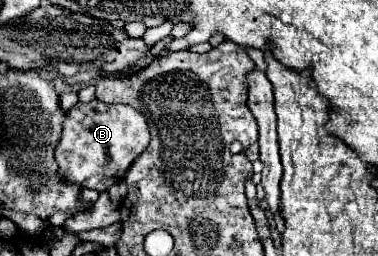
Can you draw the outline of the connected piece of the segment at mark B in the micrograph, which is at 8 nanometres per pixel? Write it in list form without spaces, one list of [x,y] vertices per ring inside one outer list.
[[[94,99],[90,103],[76,103],[68,111],[62,139],[56,149],[56,161],[64,181],[106,191],[126,175],[134,159],[148,147],[148,143],[150,131],[142,113],[130,105],[106,105]]]

